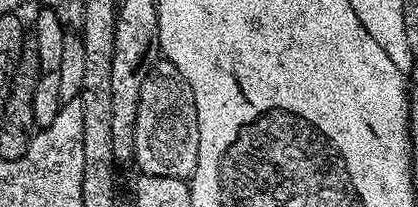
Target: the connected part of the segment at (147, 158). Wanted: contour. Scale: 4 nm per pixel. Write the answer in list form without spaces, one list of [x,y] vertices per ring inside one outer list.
[[[159,61],[154,64],[153,70],[145,77],[145,85],[141,85],[141,101],[137,105],[137,137],[135,138],[135,157],[133,160],[134,166],[139,166],[138,169],[142,174],[145,175],[156,175],[157,177],[177,177],[178,179],[187,179],[195,171],[197,165],[197,141],[199,140],[199,134],[197,133],[197,105],[193,101],[193,89],[189,89],[189,81],[185,81],[185,77],[174,67],[171,63],[166,61]]]

